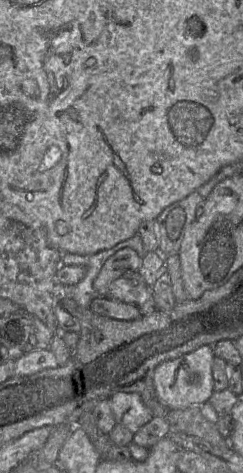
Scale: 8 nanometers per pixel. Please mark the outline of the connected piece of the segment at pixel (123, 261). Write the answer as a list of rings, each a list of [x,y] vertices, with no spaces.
[[[132,248],[117,251],[103,265],[96,280],[94,290],[98,296],[107,296],[110,284],[128,271],[139,271],[142,257]]]

